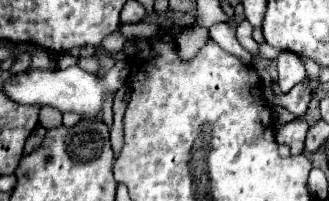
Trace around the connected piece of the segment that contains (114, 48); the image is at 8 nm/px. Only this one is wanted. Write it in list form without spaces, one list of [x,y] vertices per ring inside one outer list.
[[[116,30],[116,32],[112,32],[110,36],[106,36],[100,46],[106,48],[108,52],[120,52],[120,50],[124,48],[124,44],[126,44],[126,36],[124,36],[120,30]]]

